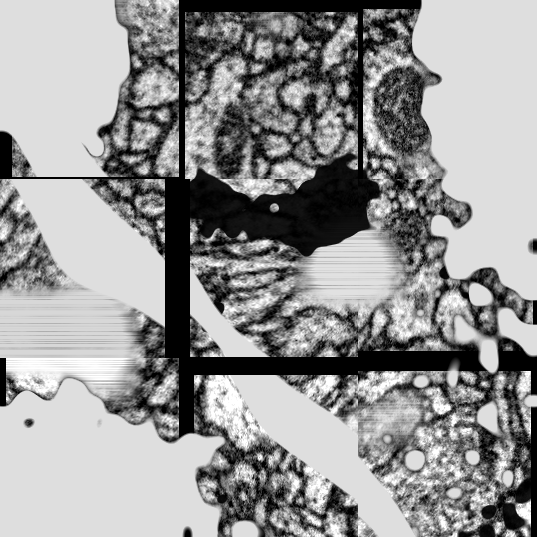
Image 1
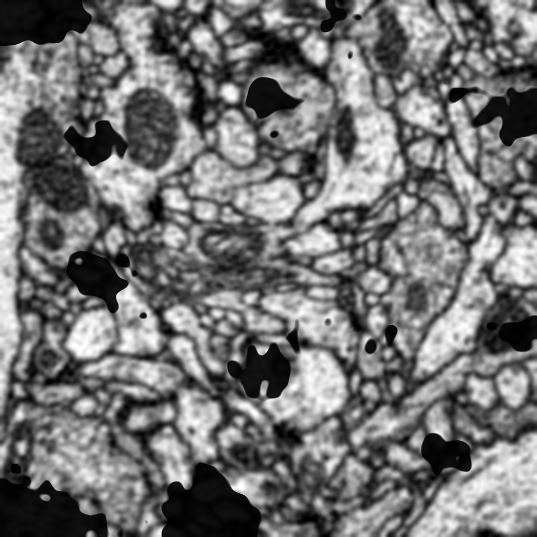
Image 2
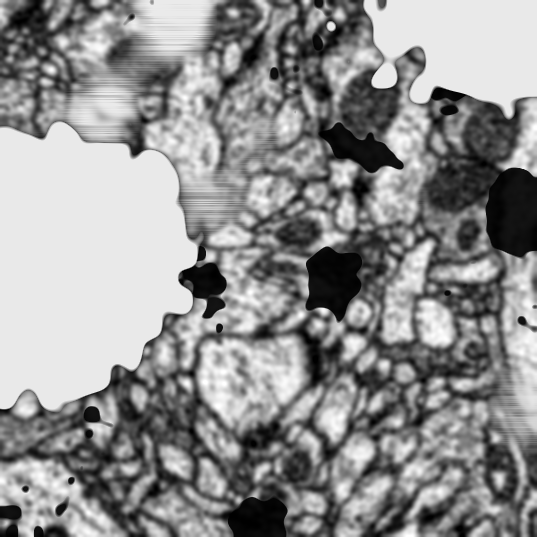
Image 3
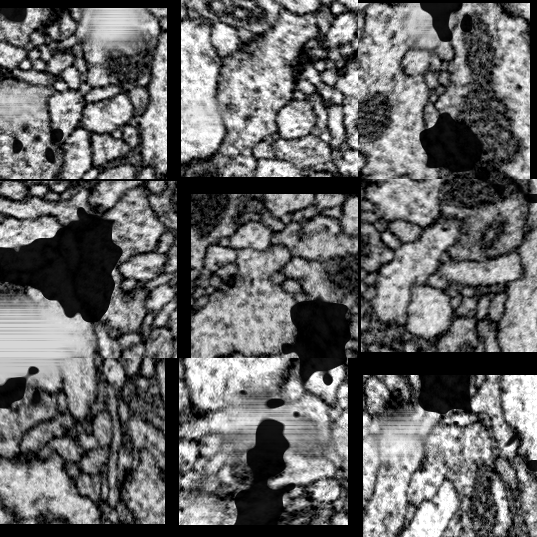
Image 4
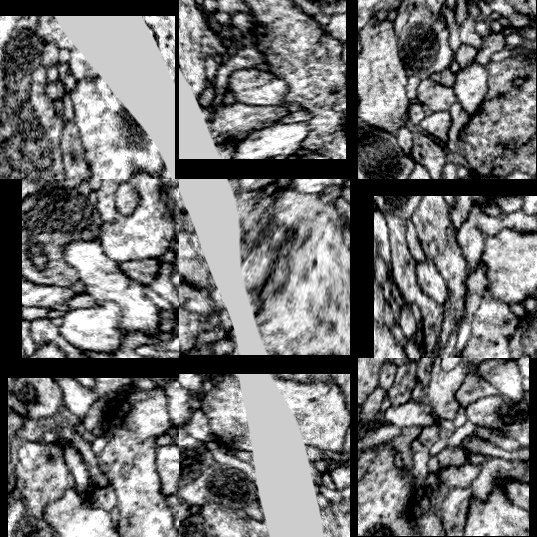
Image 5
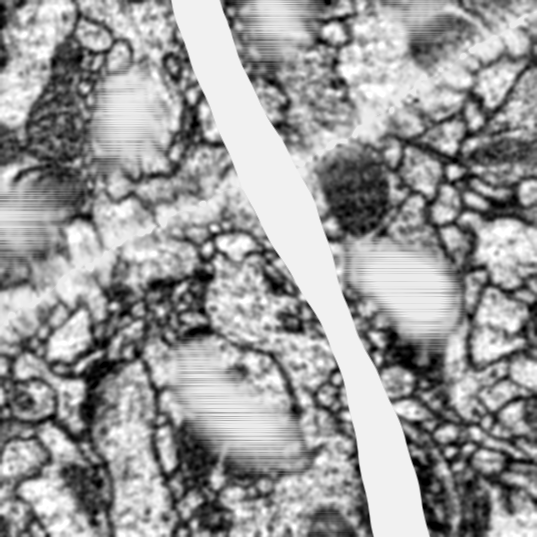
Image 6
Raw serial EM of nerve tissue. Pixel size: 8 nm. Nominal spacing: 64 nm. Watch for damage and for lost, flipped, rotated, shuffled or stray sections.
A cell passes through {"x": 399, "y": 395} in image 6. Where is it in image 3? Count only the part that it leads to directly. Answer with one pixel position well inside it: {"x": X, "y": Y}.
{"x": 143, "y": 371}

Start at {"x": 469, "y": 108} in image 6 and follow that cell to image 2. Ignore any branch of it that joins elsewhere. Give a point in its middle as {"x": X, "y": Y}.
{"x": 469, "y": 193}

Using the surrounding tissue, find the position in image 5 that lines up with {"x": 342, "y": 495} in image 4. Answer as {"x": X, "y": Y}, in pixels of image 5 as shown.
{"x": 178, "y": 522}

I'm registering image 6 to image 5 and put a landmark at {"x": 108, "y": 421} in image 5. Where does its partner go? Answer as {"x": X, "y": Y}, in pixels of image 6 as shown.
{"x": 95, "y": 410}

